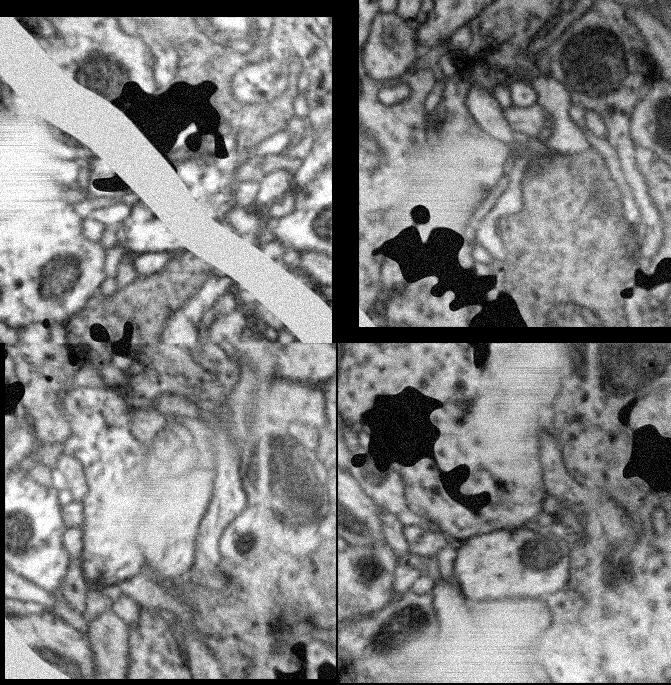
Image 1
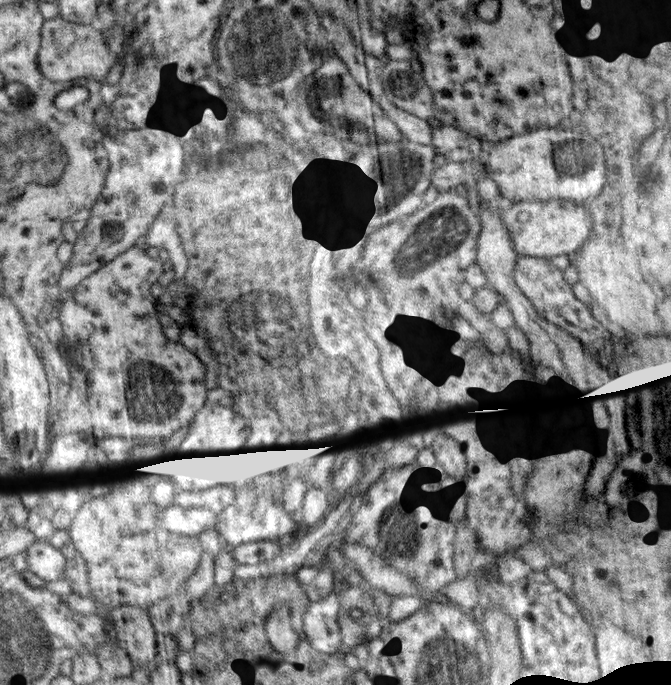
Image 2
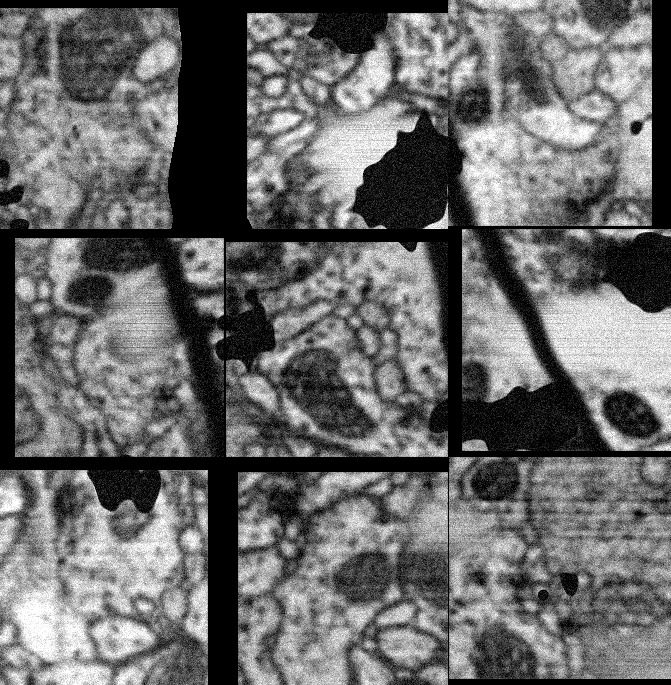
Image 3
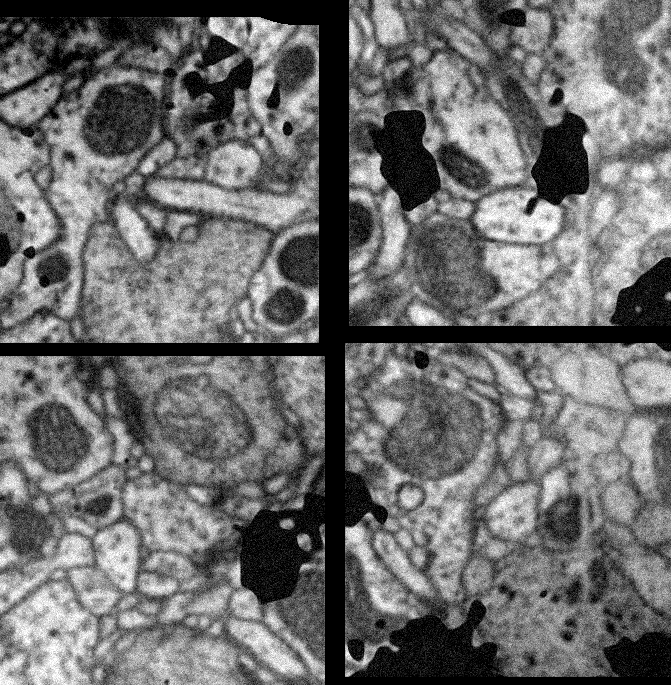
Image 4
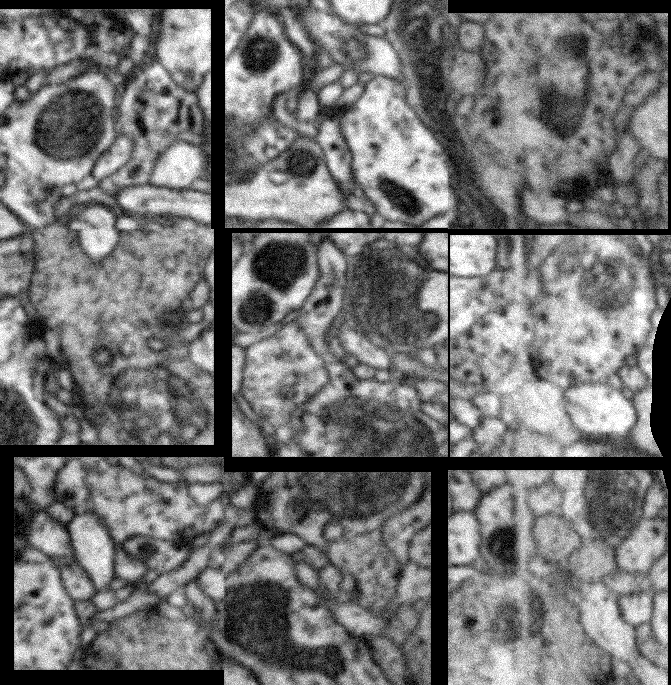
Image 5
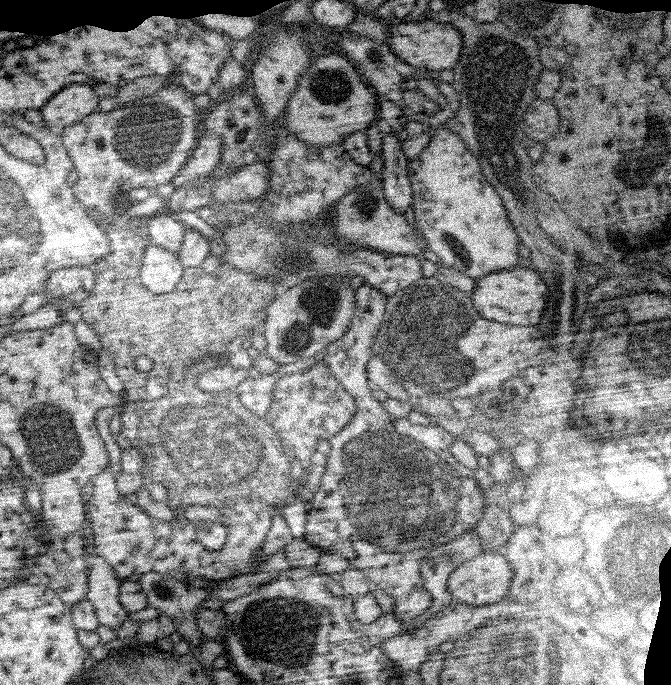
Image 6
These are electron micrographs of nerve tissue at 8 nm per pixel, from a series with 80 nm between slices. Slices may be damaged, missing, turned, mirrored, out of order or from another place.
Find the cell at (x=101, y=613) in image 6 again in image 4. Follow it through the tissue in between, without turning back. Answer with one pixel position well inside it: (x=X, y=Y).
(x=118, y=551)

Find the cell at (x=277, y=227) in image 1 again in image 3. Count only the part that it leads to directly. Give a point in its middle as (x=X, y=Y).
(x=325, y=388)

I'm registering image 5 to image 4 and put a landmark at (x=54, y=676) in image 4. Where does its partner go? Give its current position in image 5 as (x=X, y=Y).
(x=29, y=661)

